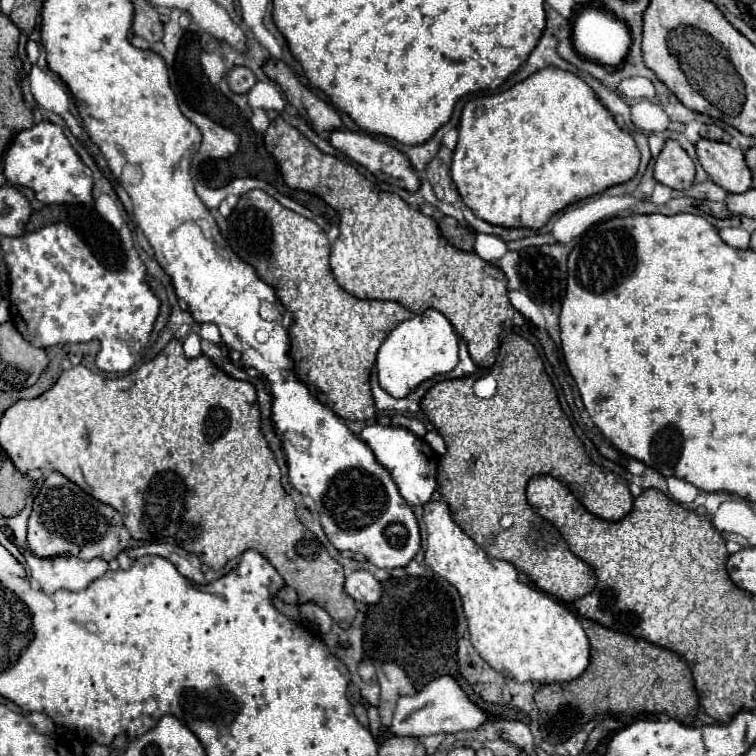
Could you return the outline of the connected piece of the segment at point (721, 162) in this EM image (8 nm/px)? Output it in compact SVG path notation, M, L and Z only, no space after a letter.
M701 138L695 144L695 150L701 166L715 184L733 194L747 192L751 188L751 172L745 164L743 152L731 148L725 142L707 138Z

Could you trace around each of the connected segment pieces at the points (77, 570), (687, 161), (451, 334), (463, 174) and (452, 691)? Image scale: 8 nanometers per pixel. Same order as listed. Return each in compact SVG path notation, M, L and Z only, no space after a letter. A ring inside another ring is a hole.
M23 552L27 566L31 568L31 578L41 586L43 592L53 594L57 590L79 592L85 590L93 580L101 578L109 564L103 558L81 560L75 556L55 556L39 558L31 552Z
M667 140L665 148L655 160L655 180L673 188L673 190L687 190L695 178L693 160L675 140Z
M429 308L419 316L413 316L401 322L381 344L377 352L377 376L379 384L391 396L403 398L423 380L433 378L435 374L451 372L459 362L459 338L451 322L437 310Z
M551 66L517 82L509 90L485 94L465 104L451 176L463 202L477 218L503 228L539 230L553 214L569 204L631 180L637 168L639 150L633 136L615 124L611 112L579 76Z
M439 676L433 682L429 682L421 692L415 696L405 696L399 698L393 724L391 724L391 734L395 736L429 736L429 734L447 734L455 730L477 730L483 724L487 724L491 714L481 710L477 704L469 700L469 696L463 692L463 688L457 684L455 678L451 676Z

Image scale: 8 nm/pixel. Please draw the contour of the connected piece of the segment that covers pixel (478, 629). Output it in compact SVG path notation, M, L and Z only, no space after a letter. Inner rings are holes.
M427 502L423 512L423 522L427 528L425 564L459 590L463 600L463 610L469 622L471 644L493 670L497 670L509 680L533 682L541 686L553 684L553 682L571 682L585 672L585 668L589 666L589 640L574 612L567 610L559 600L549 598L545 592L519 582L517 570L513 564L505 560L489 558L485 550L479 548L453 522L449 506L445 502Z

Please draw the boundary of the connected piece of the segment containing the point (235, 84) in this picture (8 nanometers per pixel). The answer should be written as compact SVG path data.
M237 66L233 70L229 70L227 74L227 82L229 82L229 88L235 92L235 94L247 94L251 90L251 86L257 82L255 74L245 68L245 66Z

